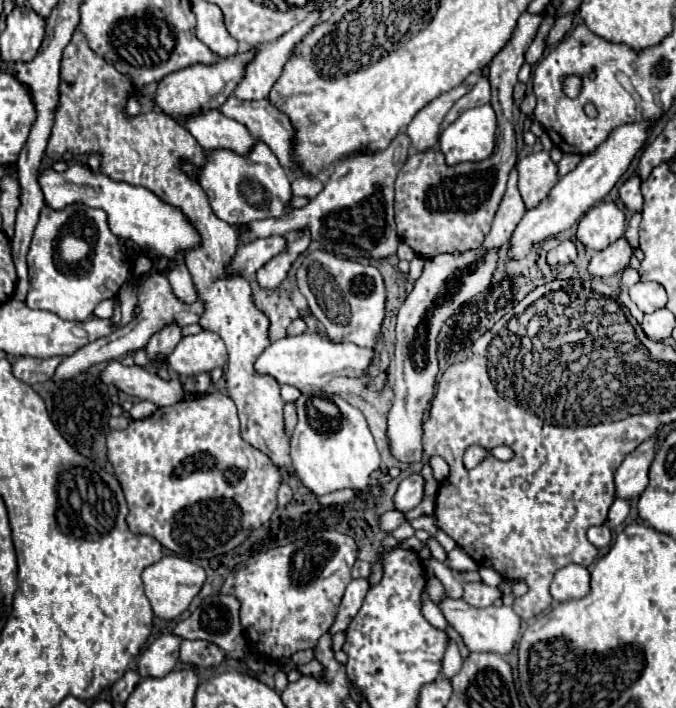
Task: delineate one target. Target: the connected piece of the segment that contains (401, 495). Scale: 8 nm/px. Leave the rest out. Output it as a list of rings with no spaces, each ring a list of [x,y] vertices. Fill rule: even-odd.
[[[414,473],[398,485],[398,491],[394,495],[394,505],[398,511],[408,511],[414,509],[422,499],[424,499],[424,477],[420,473]]]

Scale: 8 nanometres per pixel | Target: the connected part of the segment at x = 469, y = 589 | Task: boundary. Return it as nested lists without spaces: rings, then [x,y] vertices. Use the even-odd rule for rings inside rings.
[[[482,581],[466,583],[464,585],[464,595],[462,595],[462,599],[466,603],[470,603],[472,607],[490,607],[500,597],[502,597],[500,587],[490,587]]]

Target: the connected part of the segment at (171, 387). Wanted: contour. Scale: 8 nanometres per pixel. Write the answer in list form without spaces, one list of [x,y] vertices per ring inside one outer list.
[[[120,361],[108,363],[108,367],[102,373],[102,381],[116,385],[120,391],[132,397],[146,399],[156,407],[168,407],[180,401],[194,401],[204,397],[204,393],[186,393],[184,383],[178,377],[166,381],[160,379],[156,373],[146,371],[138,365],[124,367]]]

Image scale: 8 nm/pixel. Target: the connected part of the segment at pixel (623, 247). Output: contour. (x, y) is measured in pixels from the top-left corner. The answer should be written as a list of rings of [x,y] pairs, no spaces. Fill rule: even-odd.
[[[620,237],[610,247],[606,247],[606,249],[602,249],[602,251],[598,251],[598,253],[592,255],[588,271],[594,277],[610,277],[610,275],[622,273],[628,267],[630,257],[634,255],[634,251],[636,249],[628,243],[628,239]]]

